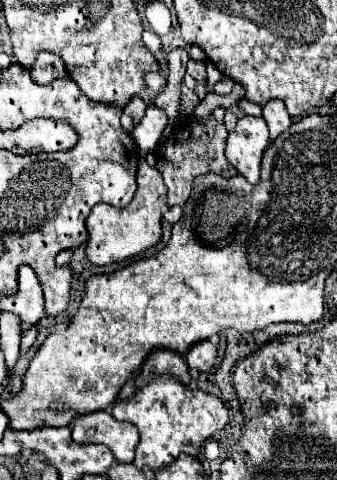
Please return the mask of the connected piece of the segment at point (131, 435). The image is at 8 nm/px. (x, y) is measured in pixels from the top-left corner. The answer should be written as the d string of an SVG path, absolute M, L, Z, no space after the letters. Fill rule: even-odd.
M103 410L91 414L77 414L71 430L75 442L105 444L111 448L119 462L133 462L139 432L135 430L135 426L131 426L131 422L119 422Z

